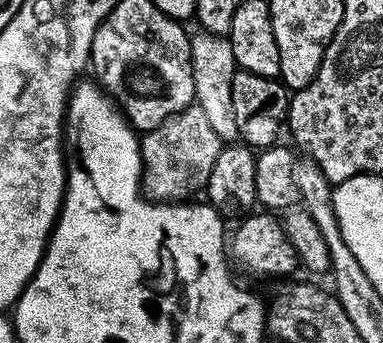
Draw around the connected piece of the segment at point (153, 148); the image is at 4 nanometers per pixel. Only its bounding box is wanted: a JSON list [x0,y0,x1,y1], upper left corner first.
[140,103,222,203]

